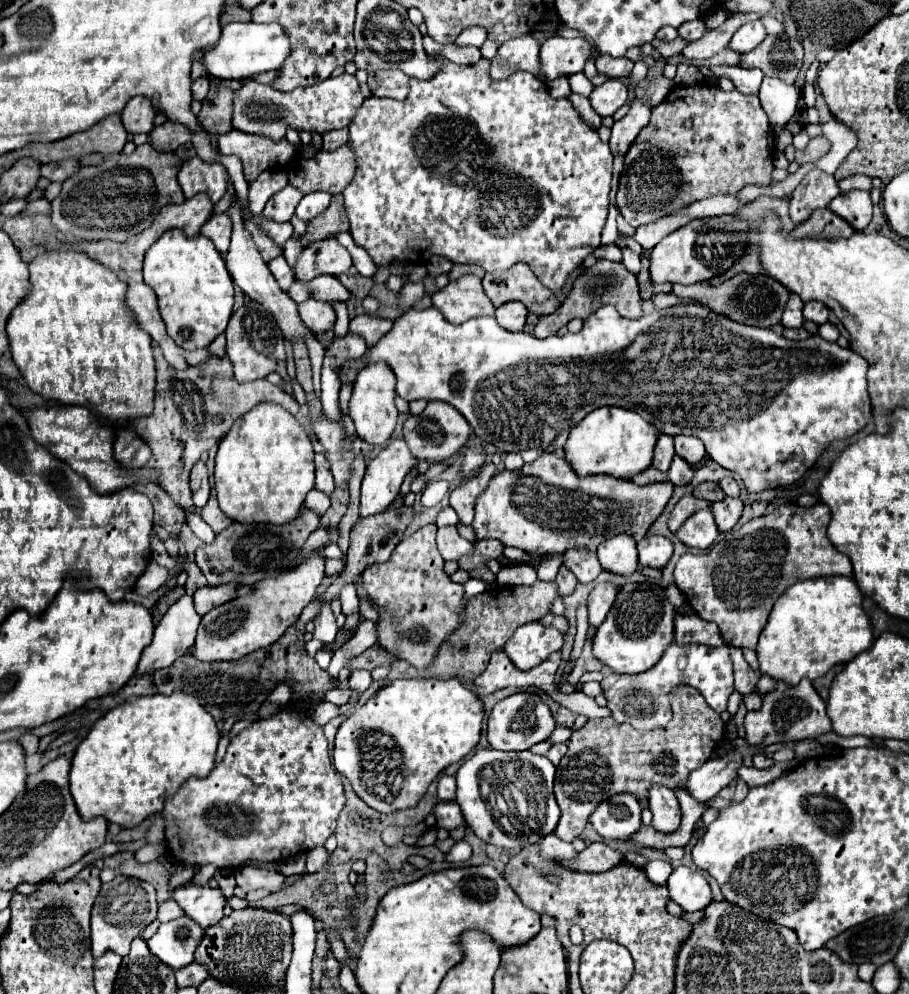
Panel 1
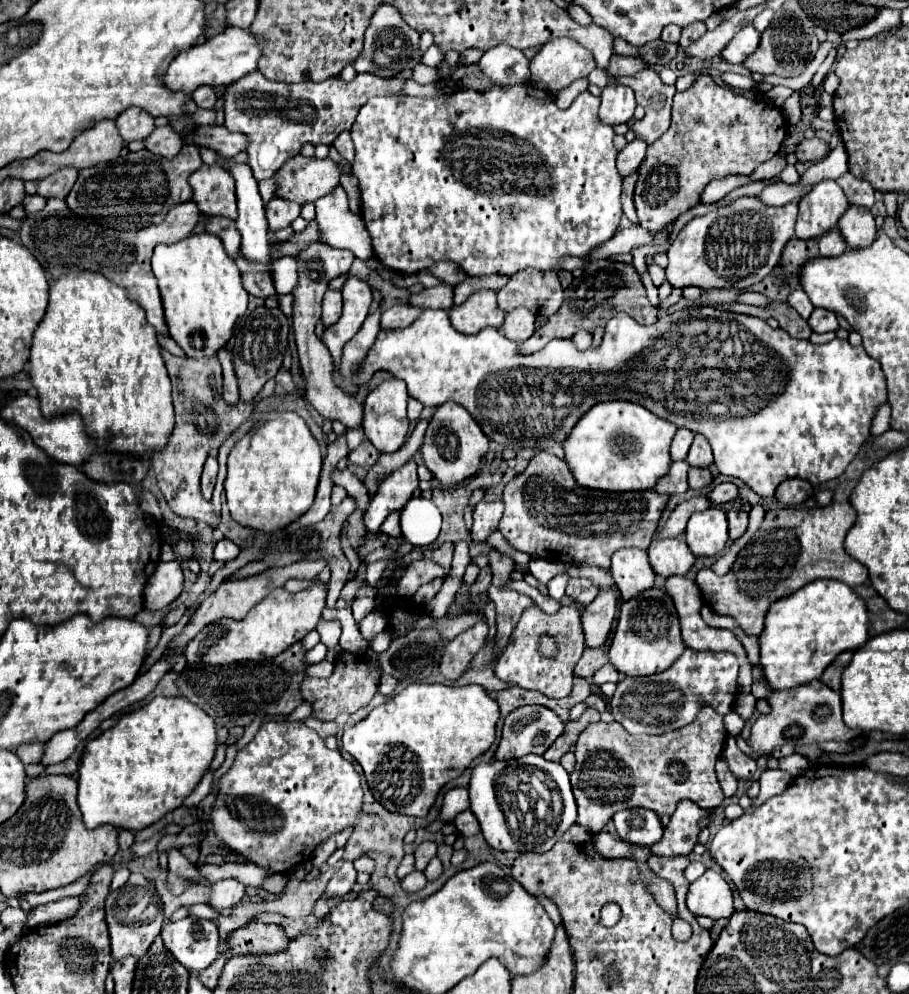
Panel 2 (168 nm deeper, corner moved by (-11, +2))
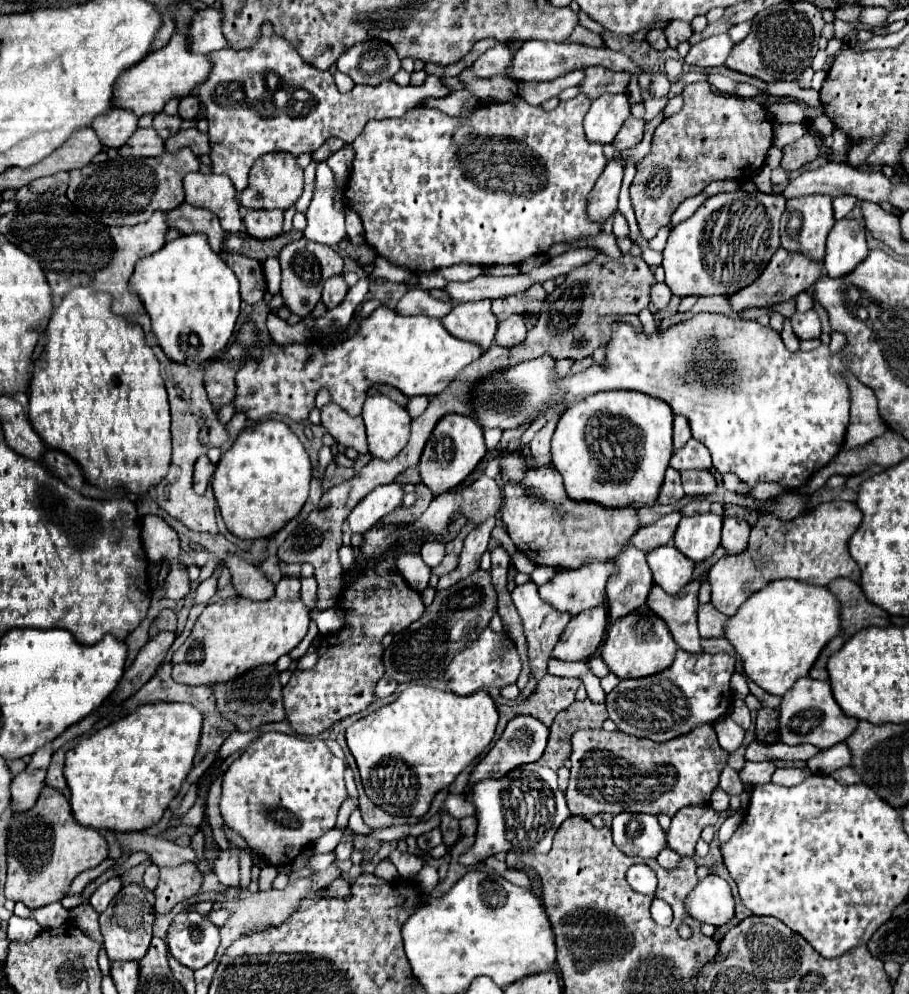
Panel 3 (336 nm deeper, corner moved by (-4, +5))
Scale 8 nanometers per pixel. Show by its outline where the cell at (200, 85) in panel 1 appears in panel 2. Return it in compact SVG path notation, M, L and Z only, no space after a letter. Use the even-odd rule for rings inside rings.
M200 86L200 88L192 94L192 100L196 102L198 108L210 110L210 108L216 104L216 94L214 94L214 90L208 88L208 86Z

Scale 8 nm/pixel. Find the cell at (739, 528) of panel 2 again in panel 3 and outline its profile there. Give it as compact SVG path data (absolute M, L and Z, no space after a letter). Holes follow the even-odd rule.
M727 517L723 521L723 535L721 535L721 545L729 555L737 555L745 549L747 539L749 539L749 525L739 519L739 517Z

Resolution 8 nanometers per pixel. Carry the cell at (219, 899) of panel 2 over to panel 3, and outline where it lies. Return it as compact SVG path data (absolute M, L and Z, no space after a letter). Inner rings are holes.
M221 853L215 861L215 871L219 883L223 883L225 887L239 887L237 853Z

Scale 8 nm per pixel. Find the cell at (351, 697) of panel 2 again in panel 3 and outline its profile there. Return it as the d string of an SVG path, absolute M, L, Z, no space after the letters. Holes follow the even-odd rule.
M393 525L381 529L373 527L365 533L361 543L363 555L369 559L383 557L383 561L377 565L371 563L365 575L345 589L339 607L347 613L347 625L337 633L321 637L319 663L309 671L295 671L289 683L283 687L287 719L297 733L317 735L323 729L329 729L335 721L369 707L375 683L385 673L381 661L381 639L387 633L399 633L407 629L425 611L419 591L413 591L395 567L397 551L389 551L395 543L403 543L403 551L419 551L419 537L421 533L411 533Z

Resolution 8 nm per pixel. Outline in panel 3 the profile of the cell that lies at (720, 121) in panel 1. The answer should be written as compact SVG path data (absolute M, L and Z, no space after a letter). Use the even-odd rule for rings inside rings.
M707 81L689 83L683 89L683 109L671 117L665 117L653 135L651 153L637 165L635 179L631 183L631 203L635 217L645 239L653 239L657 231L669 223L673 211L681 201L701 193L711 181L719 179L737 179L739 183L749 181L757 169L763 167L767 149L773 143L773 123L767 117L765 107L753 99L713 93Z

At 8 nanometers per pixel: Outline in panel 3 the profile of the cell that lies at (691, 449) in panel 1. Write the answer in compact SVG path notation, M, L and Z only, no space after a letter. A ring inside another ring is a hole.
M689 439L685 443L685 447L681 447L679 451L673 453L671 467L675 467L677 471L709 469L711 467L711 455L697 439Z

